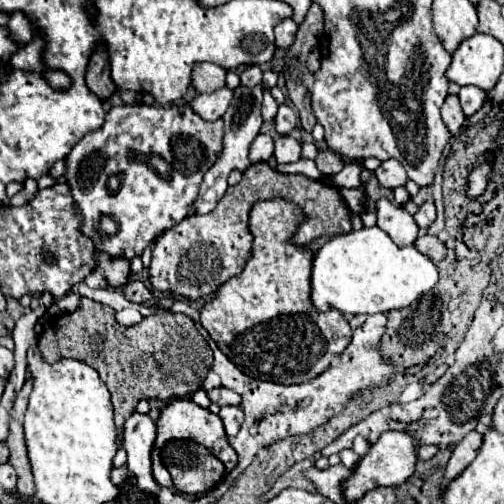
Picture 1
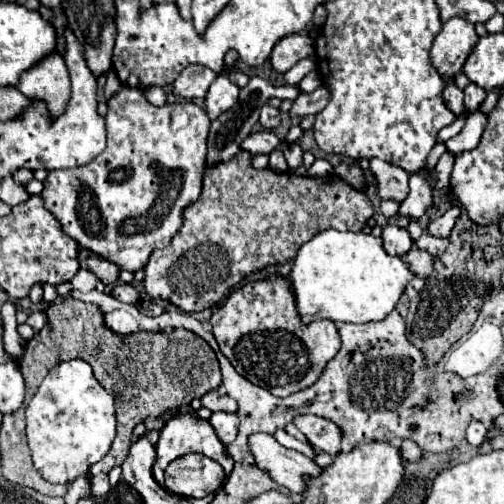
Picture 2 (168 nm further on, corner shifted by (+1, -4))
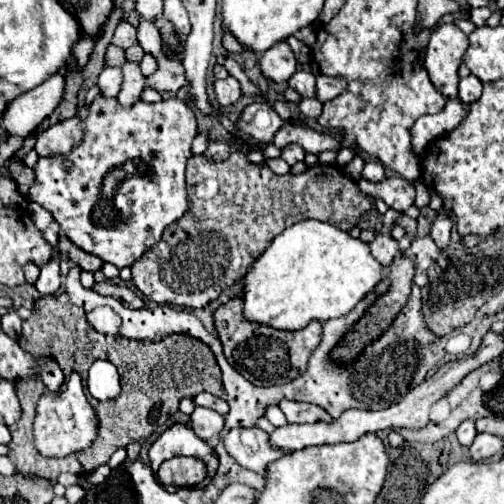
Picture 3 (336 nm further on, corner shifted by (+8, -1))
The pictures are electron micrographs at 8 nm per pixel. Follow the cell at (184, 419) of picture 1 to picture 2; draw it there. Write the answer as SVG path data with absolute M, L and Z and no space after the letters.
M179 413L179 415L175 415L173 419L169 419L169 421L165 423L165 427L161 429L161 435L159 435L157 461L155 461L155 467L153 467L153 475L155 475L155 479L159 481L159 485L163 485L163 471L165 471L165 467L167 467L171 461L179 459L179 455L187 455L187 453L201 453L201 455L207 455L207 457L215 459L215 461L223 467L225 475L229 475L231 469L233 469L233 459L231 459L229 453L225 451L225 445L219 441L215 429L213 429L207 421L199 419L197 415Z

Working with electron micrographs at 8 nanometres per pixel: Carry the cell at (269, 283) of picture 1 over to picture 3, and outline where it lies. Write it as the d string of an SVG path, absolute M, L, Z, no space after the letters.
M234 296L214 312L214 326L218 332L218 338L224 348L226 360L252 384L268 388L268 386L280 386L296 380L300 374L304 374L308 366L310 354L318 348L322 342L322 324L318 320L312 320L302 330L276 330L272 326L264 326L258 322L250 322L244 318L242 312L244 300L242 296Z

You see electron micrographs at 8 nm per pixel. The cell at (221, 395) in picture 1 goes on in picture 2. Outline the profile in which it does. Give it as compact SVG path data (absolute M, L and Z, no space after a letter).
M209 391L207 395L201 397L201 403L203 403L203 407L207 407L211 411L225 411L225 413L237 411L237 403L231 397L221 395L219 391Z

